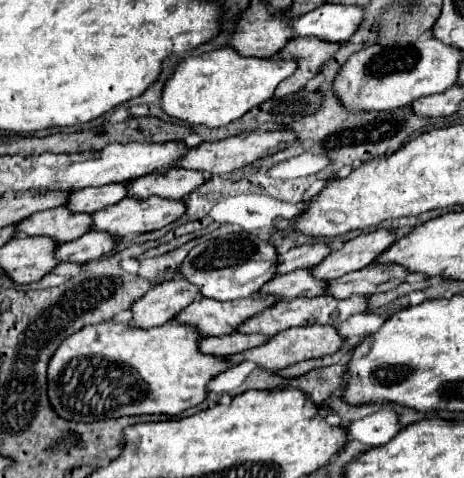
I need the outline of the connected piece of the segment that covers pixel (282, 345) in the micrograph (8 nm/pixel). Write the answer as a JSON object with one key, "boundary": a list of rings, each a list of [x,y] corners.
{"boundary":[[[315,324],[315,326],[299,326],[299,328],[289,328],[285,332],[279,332],[277,336],[273,336],[267,344],[259,346],[259,348],[253,348],[253,350],[247,350],[247,352],[241,352],[241,354],[235,354],[235,356],[229,356],[229,360],[233,364],[239,364],[239,362],[255,362],[259,364],[261,368],[269,370],[269,372],[277,372],[285,366],[291,366],[295,362],[301,362],[301,360],[309,360],[309,358],[321,358],[321,356],[327,356],[327,354],[335,354],[341,346],[343,346],[345,338],[339,336],[337,328],[335,326],[321,326],[321,324]]]}

